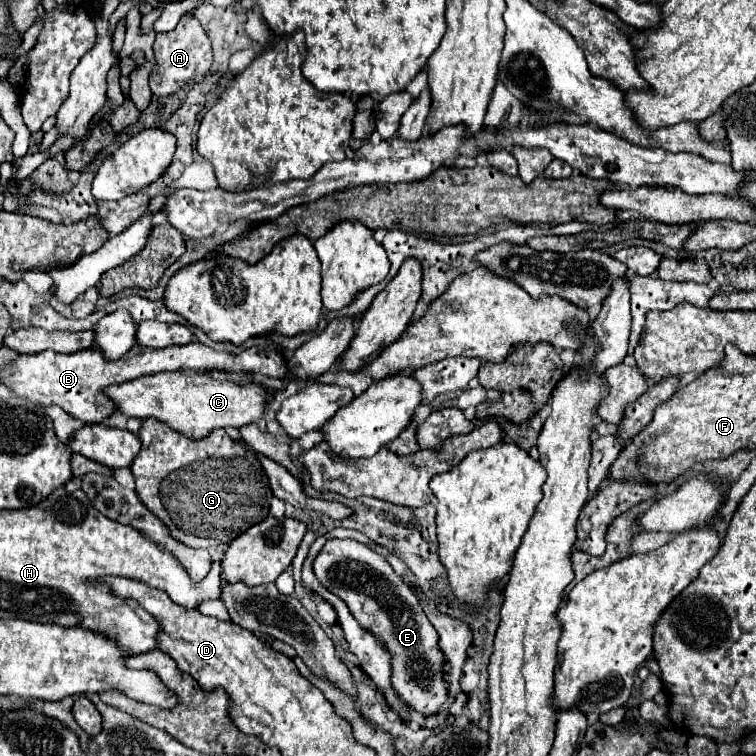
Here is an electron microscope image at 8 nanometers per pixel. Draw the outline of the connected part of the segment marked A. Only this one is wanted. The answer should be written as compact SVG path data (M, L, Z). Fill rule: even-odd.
M186 13L182 17L182 21L176 25L174 31L168 33L158 33L154 42L154 57L158 68L158 73L151 75L149 85L153 95L172 95L176 91L180 91L188 81L198 81L202 79L210 65L212 65L212 49L210 49L210 41L204 33L204 29L200 27L198 19L192 17L190 13Z

